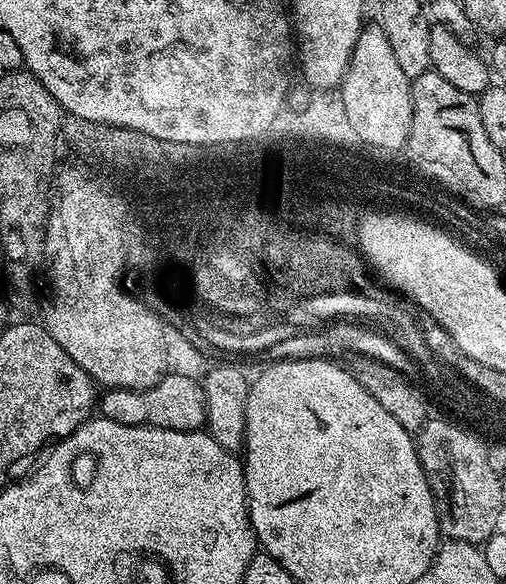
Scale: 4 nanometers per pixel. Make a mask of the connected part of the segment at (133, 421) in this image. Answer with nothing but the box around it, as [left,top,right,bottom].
[98,374,206,431]

